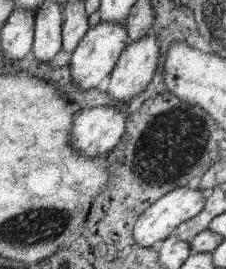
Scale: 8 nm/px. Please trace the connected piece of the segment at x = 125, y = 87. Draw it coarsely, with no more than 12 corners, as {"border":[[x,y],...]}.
{"border":[[156,34],[130,42],[107,90],[118,105],[150,84],[162,58]]}

